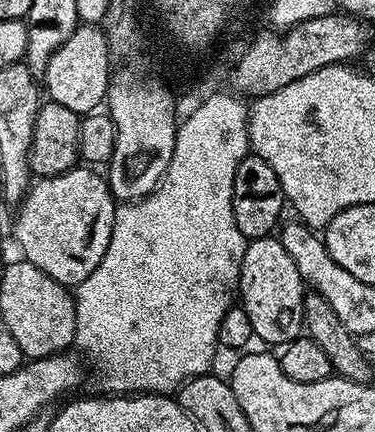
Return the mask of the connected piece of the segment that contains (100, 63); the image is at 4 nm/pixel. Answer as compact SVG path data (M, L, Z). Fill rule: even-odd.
M80 25L50 57L42 76L42 87L51 102L66 105L66 109L83 117L93 114L99 108L96 106L107 100L110 90L108 79L107 39L103 30L96 25Z

